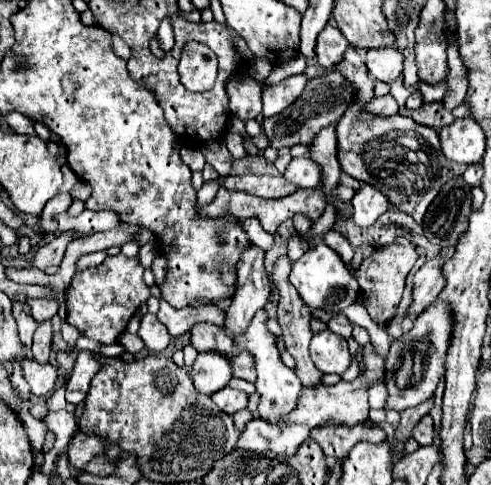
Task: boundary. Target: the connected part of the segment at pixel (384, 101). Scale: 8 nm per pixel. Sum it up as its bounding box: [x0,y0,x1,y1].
[367,95,399,117]

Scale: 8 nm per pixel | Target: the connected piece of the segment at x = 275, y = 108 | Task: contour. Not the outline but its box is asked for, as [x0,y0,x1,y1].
[263,75,307,117]

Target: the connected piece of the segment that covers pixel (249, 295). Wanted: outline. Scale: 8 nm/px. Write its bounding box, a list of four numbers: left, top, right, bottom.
[223,245,271,337]

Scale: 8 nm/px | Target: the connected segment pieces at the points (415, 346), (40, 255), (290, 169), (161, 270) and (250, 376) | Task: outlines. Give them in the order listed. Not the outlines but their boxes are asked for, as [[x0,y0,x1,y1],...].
[[385,299,455,411],[33,231,81,271],[283,157,321,187],[151,255,167,283],[233,349,257,383]]

